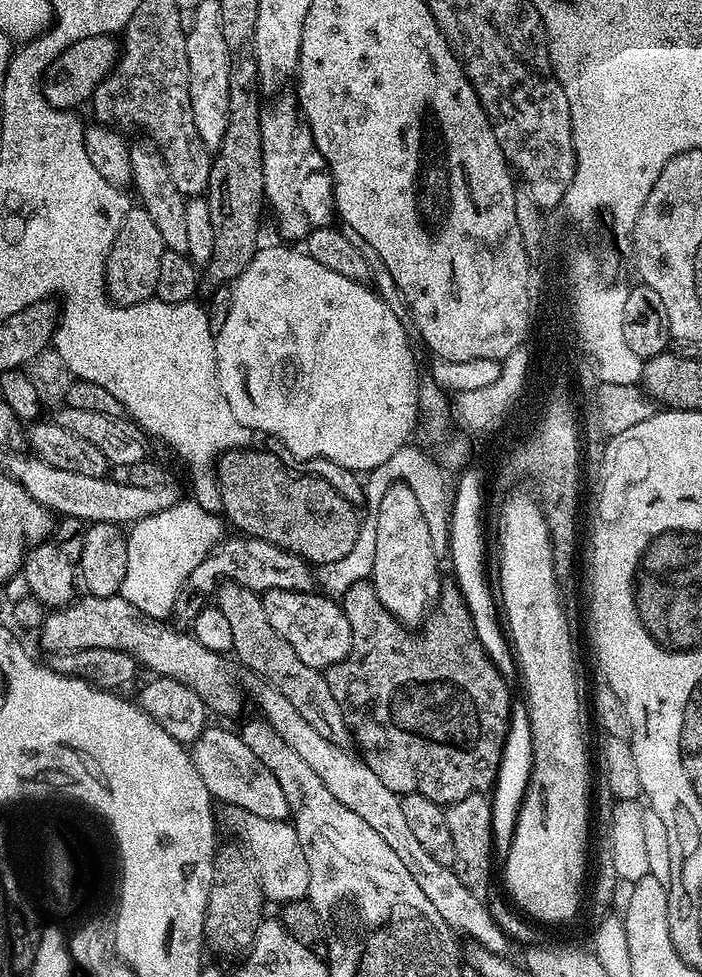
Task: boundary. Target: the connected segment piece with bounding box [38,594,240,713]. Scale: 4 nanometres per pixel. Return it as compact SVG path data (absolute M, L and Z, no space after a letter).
M87 594L73 599L72 603L65 604L62 608L49 611L45 615L44 622L38 629L40 644L48 651L48 654L58 652L73 652L74 650L90 650L91 648L105 648L106 650L122 650L134 657L137 665L146 667L156 676L169 676L186 686L190 686L204 700L204 707L216 712L236 712L240 708L240 692L224 665L225 657L211 652L202 643L198 642L192 634L187 631L179 632L171 628L171 623L155 620L142 610L130 606L119 594L114 596L90 596Z

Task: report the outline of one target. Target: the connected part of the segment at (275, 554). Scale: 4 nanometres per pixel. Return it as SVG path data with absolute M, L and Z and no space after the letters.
M232 534L221 540L208 553L206 559L198 562L198 566L194 566L194 570L188 576L188 583L181 591L180 599L174 605L175 615L177 617L180 615L186 622L192 622L201 608L205 607L207 600L204 599L207 596L209 599L215 593L221 581L241 584L257 594L270 590L311 592L318 584L313 565L301 556L295 556L293 552L287 552L286 549L265 540L243 534Z

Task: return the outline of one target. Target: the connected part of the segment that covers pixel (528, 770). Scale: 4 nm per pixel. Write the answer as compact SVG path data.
M516 698L512 701L511 718L508 724L507 740L504 743L499 774L493 785L490 799L492 801L491 826L493 849L499 857L508 855L516 831L517 814L528 788L529 776L532 773L533 742L530 734L529 710L525 699Z

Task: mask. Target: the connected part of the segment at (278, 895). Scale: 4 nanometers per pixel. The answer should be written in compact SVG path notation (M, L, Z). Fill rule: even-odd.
M224 804L221 809L218 812L219 823L223 827L225 824L237 836L235 839L242 845L260 880L265 901L272 903L273 900L277 906L285 906L292 901L305 899L310 890L310 866L306 866L306 854L302 854L295 826L288 820L258 818L258 814L250 814L250 810L233 804Z

